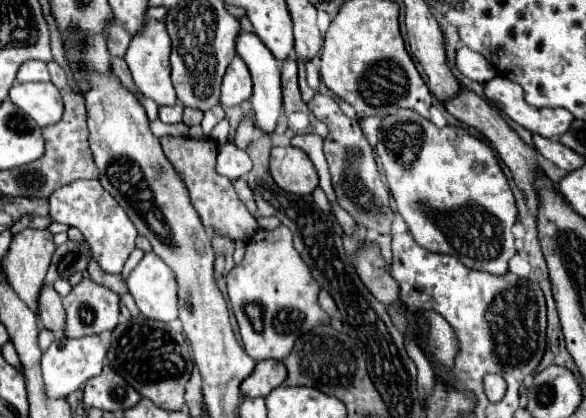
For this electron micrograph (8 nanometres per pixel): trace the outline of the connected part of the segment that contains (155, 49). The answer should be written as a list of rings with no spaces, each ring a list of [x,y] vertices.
[[[147,19],[143,31],[131,39],[131,45],[129,45],[127,53],[125,53],[125,61],[127,61],[129,69],[131,69],[135,85],[139,87],[139,91],[145,97],[153,99],[158,106],[171,106],[177,103],[175,89],[171,85],[169,55],[171,55],[171,40],[167,35],[167,29],[165,29],[163,21],[157,21],[157,19]]]

